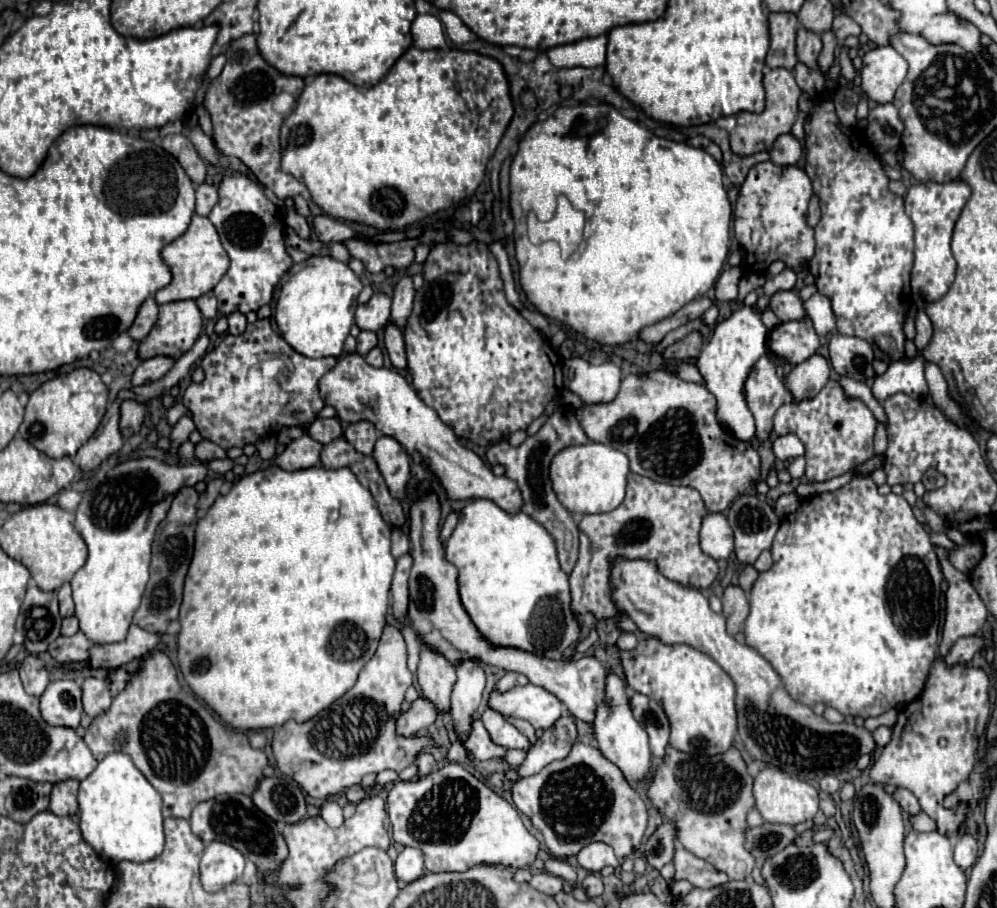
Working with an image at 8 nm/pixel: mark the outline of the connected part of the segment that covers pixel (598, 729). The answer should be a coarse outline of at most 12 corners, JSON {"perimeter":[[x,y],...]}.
{"perimeter":[[606,676],[594,736],[630,784],[648,778],[648,734],[624,680]]}

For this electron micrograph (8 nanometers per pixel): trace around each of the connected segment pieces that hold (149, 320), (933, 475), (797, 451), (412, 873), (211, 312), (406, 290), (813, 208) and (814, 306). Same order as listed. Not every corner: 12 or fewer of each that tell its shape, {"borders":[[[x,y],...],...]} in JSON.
{"borders":[[[154,296],[140,306],[128,334],[142,342],[158,320]],[[934,468],[924,472],[922,484],[926,490],[944,486],[944,476]],[[796,434],[780,436],[774,454],[780,460],[804,456],[806,446]],[[404,848],[396,862],[402,882],[424,874],[424,858],[418,848]],[[212,292],[196,300],[204,318],[216,318],[218,300]],[[404,276],[392,296],[390,322],[404,330],[412,314],[412,278]],[[812,196],[806,222],[808,226],[818,224],[820,206],[818,198]],[[816,292],[804,302],[820,336],[834,330],[830,300]]]}

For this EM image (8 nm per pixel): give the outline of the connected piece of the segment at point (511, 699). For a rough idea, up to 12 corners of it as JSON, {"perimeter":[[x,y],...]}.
{"perimeter":[[542,686],[492,692],[488,706],[546,730],[562,702]]}

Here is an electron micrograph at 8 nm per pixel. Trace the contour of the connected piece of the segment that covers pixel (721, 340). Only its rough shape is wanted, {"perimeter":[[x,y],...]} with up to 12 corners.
{"perimeter":[[790,268],[766,280],[754,306],[718,324],[696,366],[736,438],[754,438],[744,400],[750,370],[768,354],[762,312],[792,290]]}

